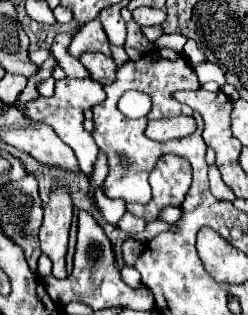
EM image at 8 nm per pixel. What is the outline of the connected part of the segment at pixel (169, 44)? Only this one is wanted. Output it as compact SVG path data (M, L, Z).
M178 33L163 34L154 45L157 49L170 48L177 53L182 53L187 38Z

